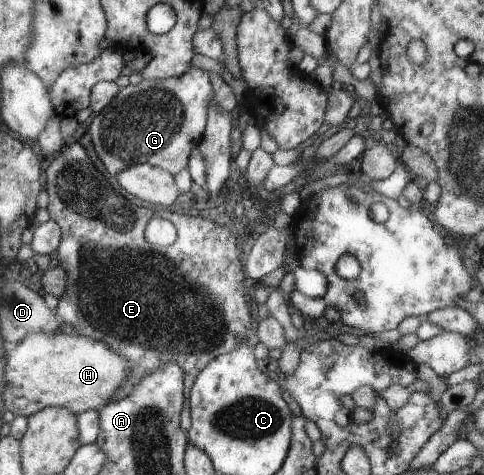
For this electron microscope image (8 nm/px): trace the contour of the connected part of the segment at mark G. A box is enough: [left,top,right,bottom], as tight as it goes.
[87,66,212,176]

